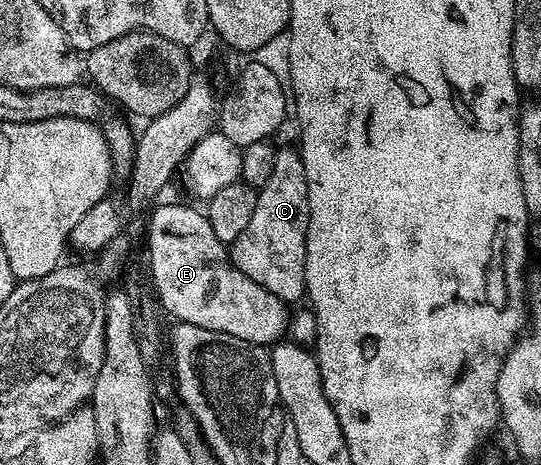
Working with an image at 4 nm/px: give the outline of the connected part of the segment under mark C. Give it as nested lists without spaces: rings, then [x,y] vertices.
[[[275,149],[272,173],[257,191],[252,220],[229,247],[231,262],[244,276],[259,279],[264,288],[293,304],[306,294],[306,233],[308,232],[308,180],[297,149]]]

